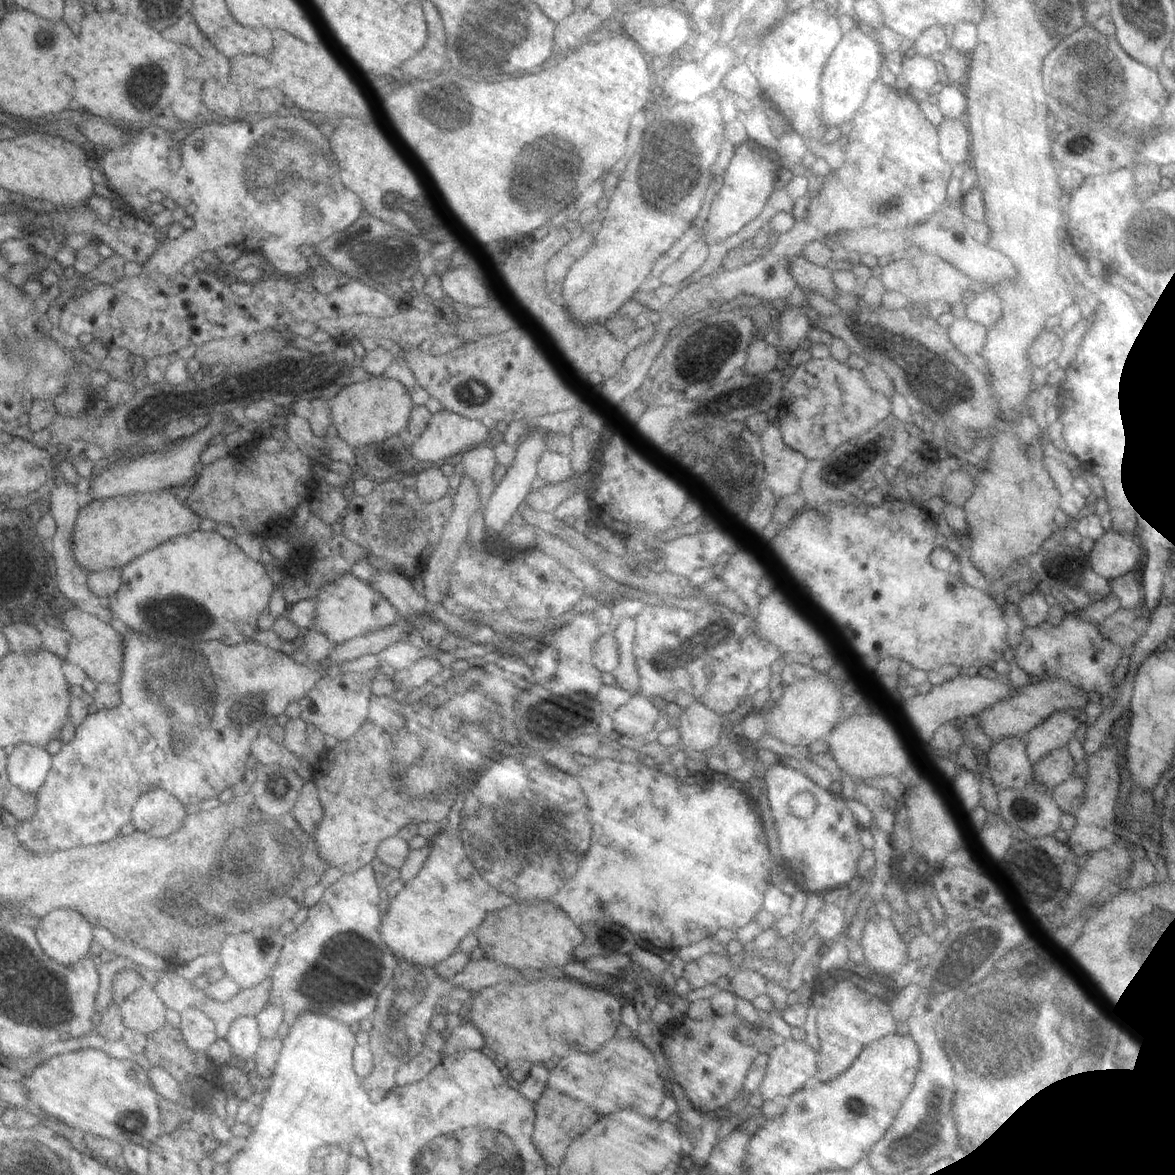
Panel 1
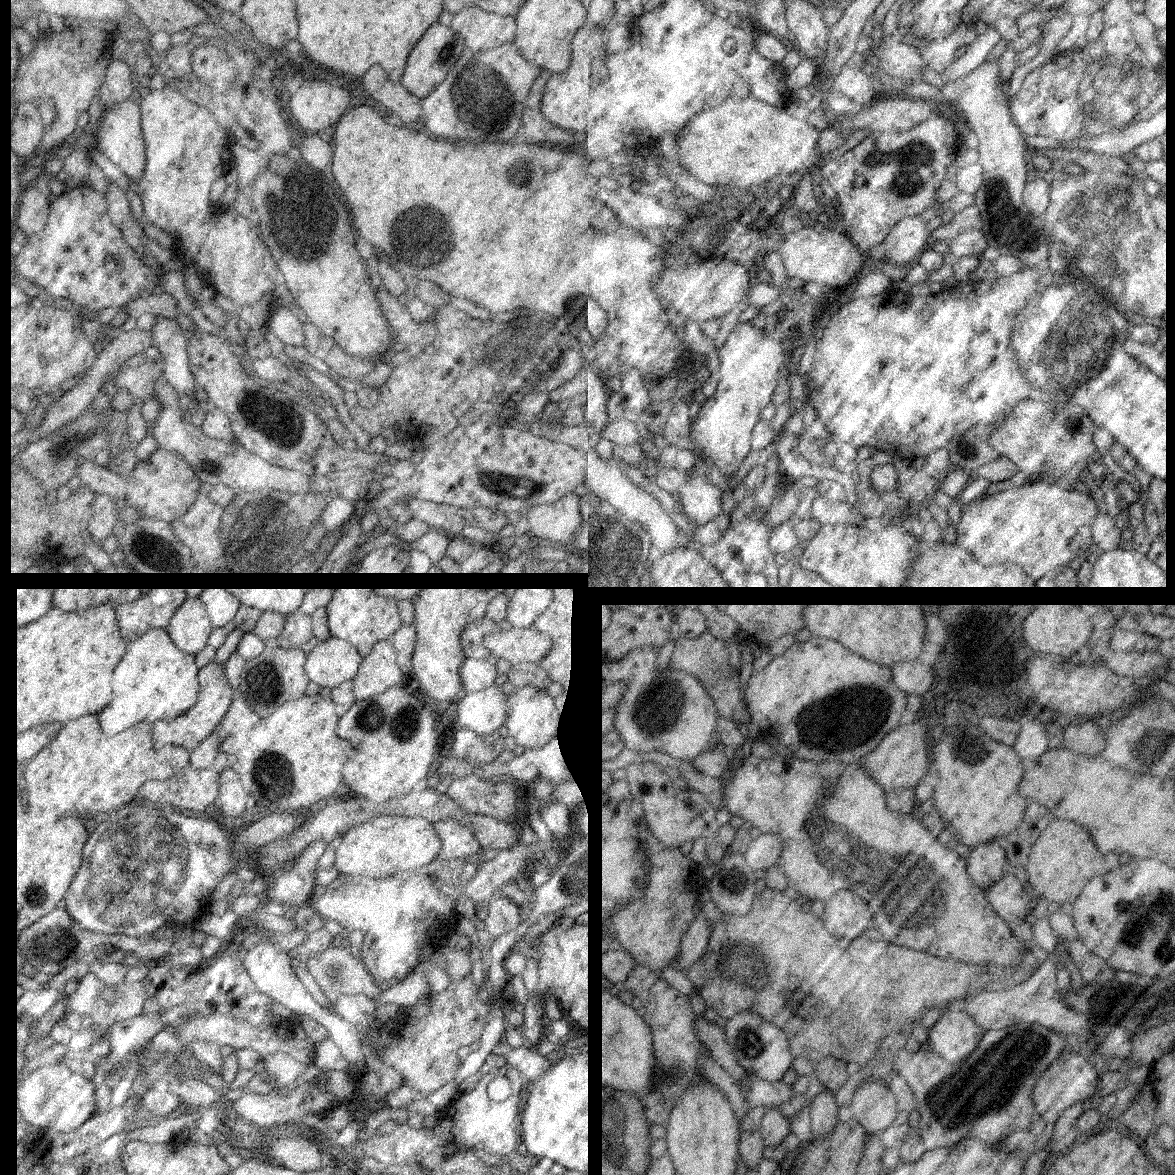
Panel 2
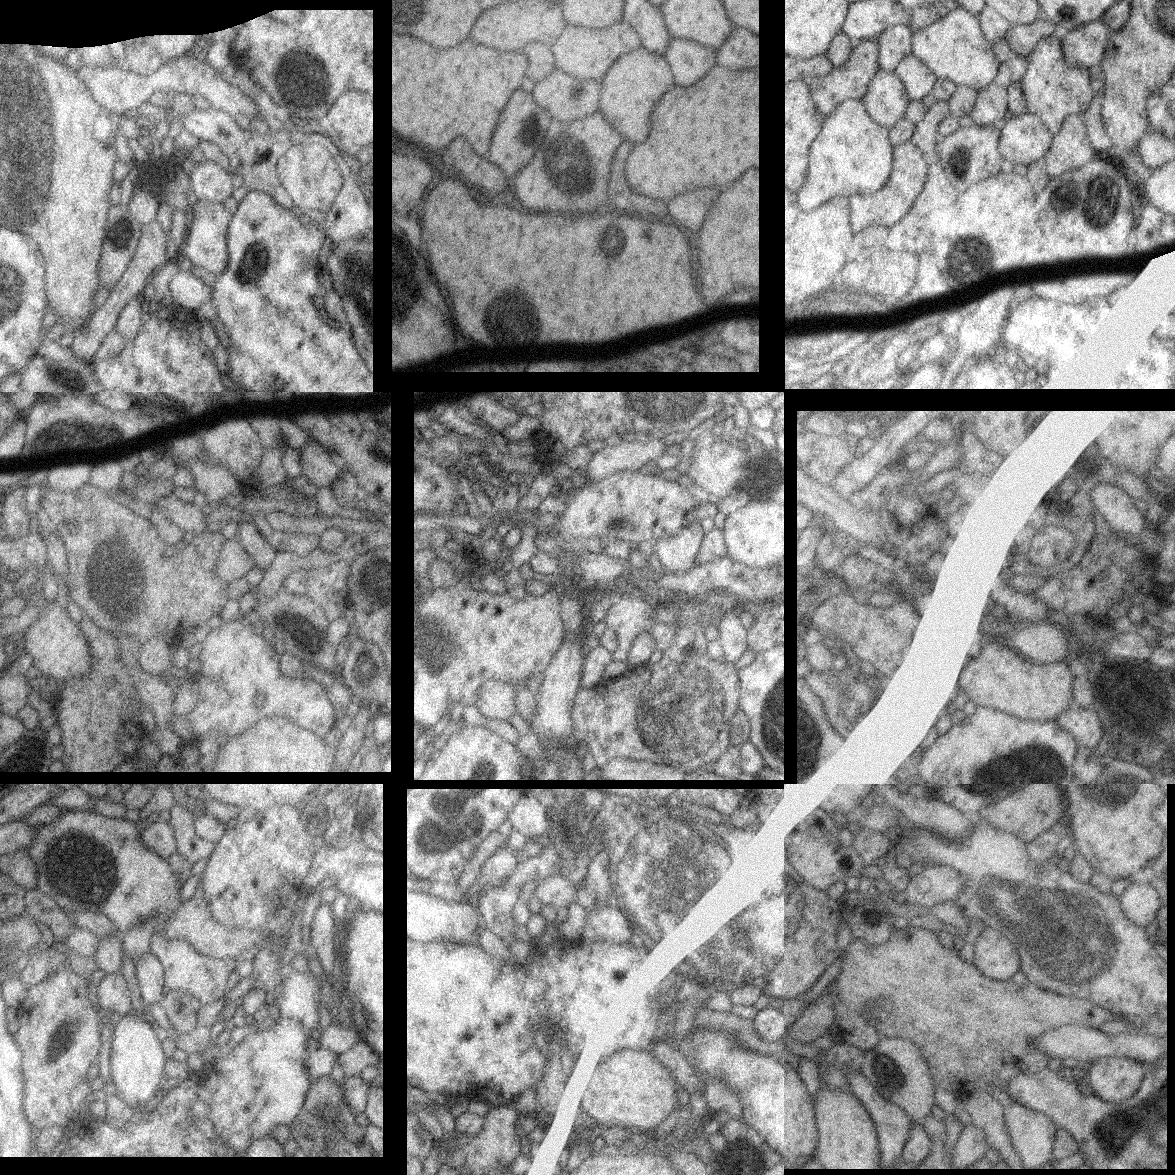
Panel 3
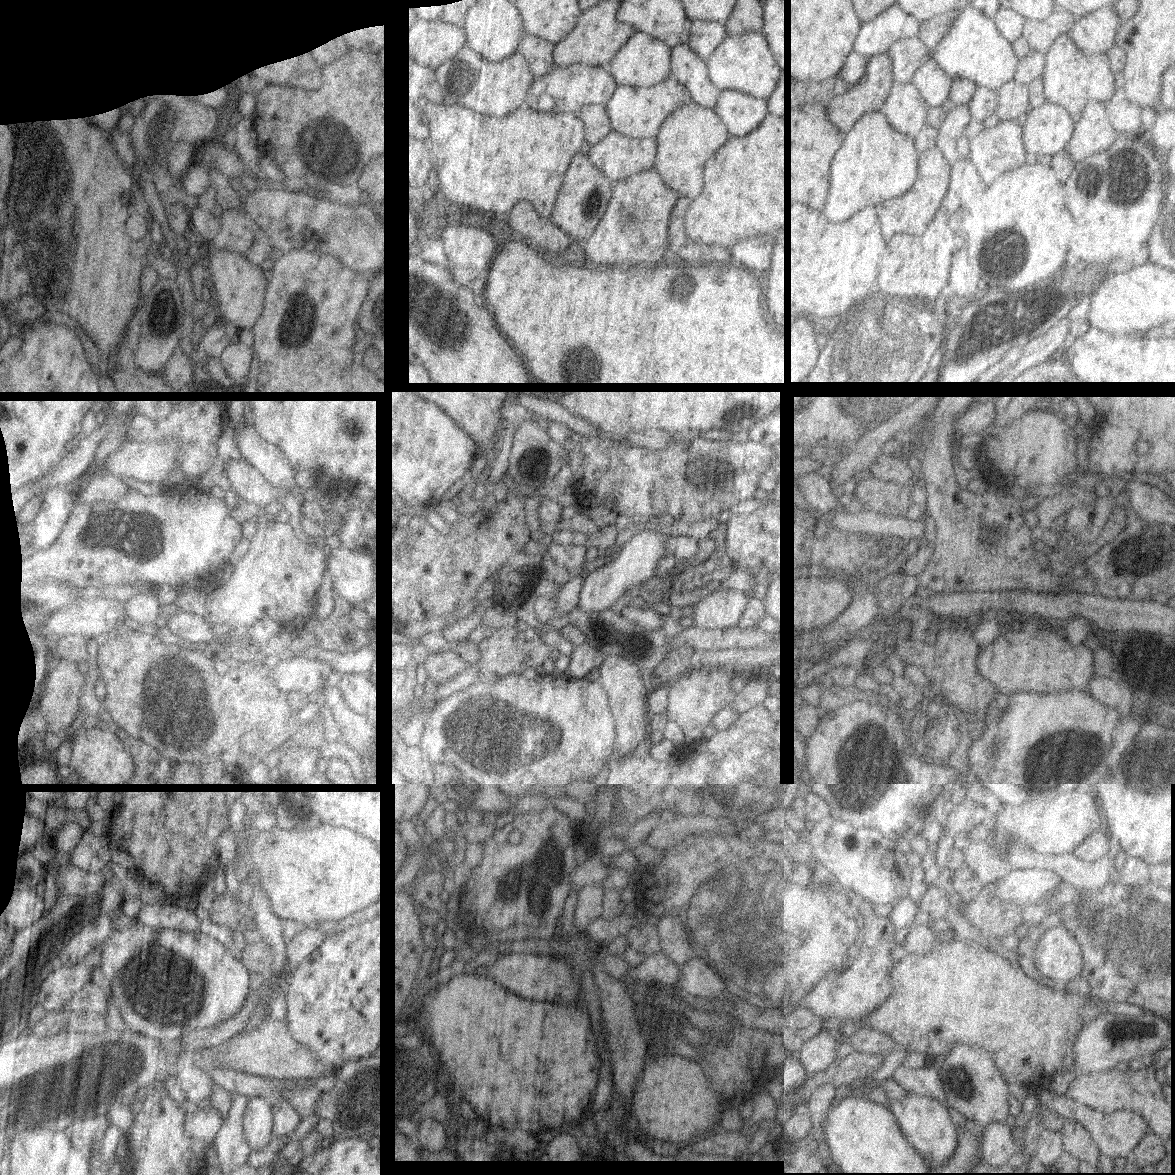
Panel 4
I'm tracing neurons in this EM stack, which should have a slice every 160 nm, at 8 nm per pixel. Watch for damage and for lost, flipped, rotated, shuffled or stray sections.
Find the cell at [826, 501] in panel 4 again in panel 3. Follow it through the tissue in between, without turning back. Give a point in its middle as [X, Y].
[820, 499]

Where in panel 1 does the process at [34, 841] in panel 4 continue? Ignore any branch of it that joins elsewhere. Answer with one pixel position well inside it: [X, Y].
[1113, 554]

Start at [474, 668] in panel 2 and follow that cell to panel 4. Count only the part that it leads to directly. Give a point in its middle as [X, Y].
[1169, 128]

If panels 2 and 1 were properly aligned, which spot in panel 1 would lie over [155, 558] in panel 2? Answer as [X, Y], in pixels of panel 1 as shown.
[823, 486]

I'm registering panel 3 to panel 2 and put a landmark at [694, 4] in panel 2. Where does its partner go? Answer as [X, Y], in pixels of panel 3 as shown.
[240, 636]

